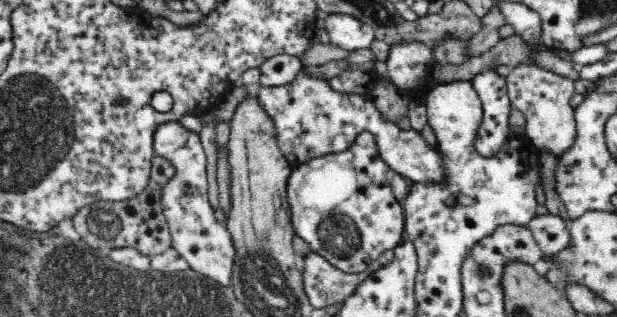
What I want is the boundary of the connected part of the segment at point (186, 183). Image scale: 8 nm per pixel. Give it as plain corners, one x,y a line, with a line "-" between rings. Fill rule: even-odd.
169,122
159,126
153,138
155,138
153,146
157,156
169,160
171,166
175,168
175,176
163,188
163,198
161,198
163,214
169,222
169,230
173,238
173,248
179,252
179,256
185,260
185,266
189,266
191,270
215,280
223,288
233,286
231,276
233,276
237,246
227,226
215,220
213,210
209,206
207,176
205,176
207,154
199,134
187,132
179,122

